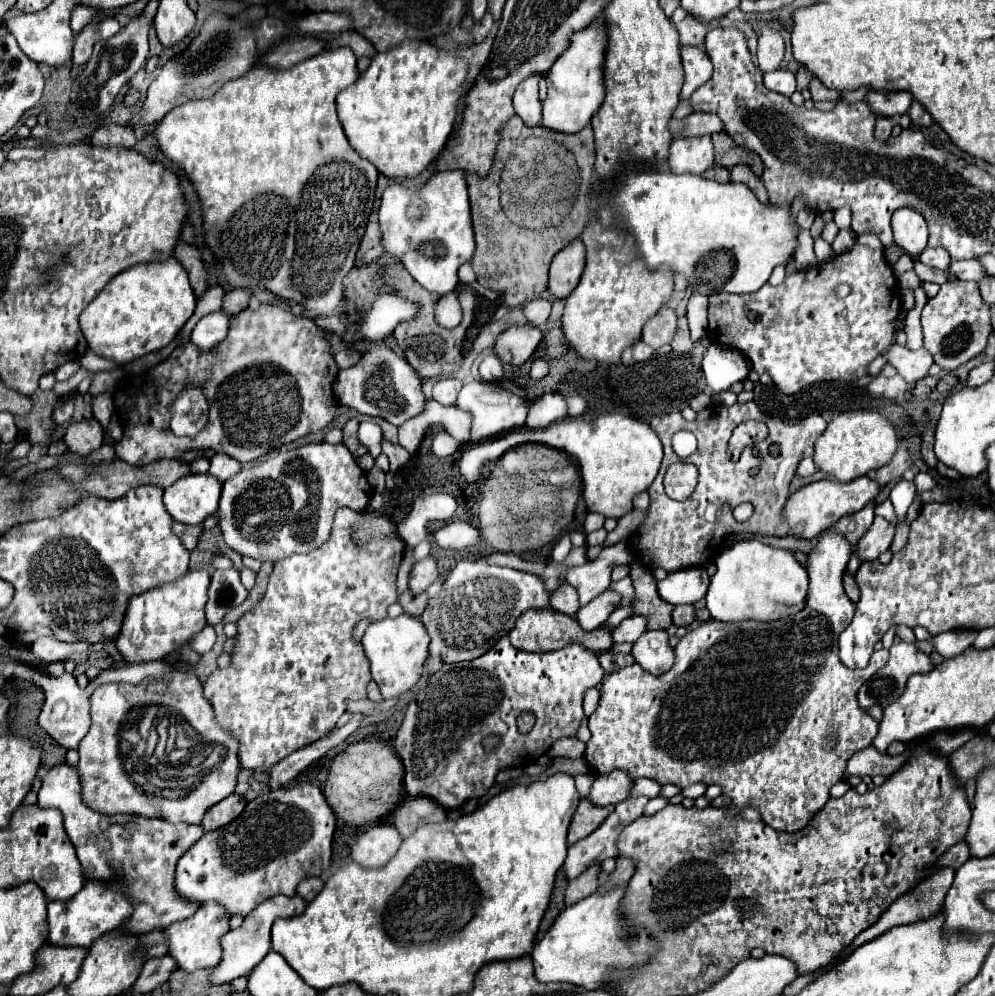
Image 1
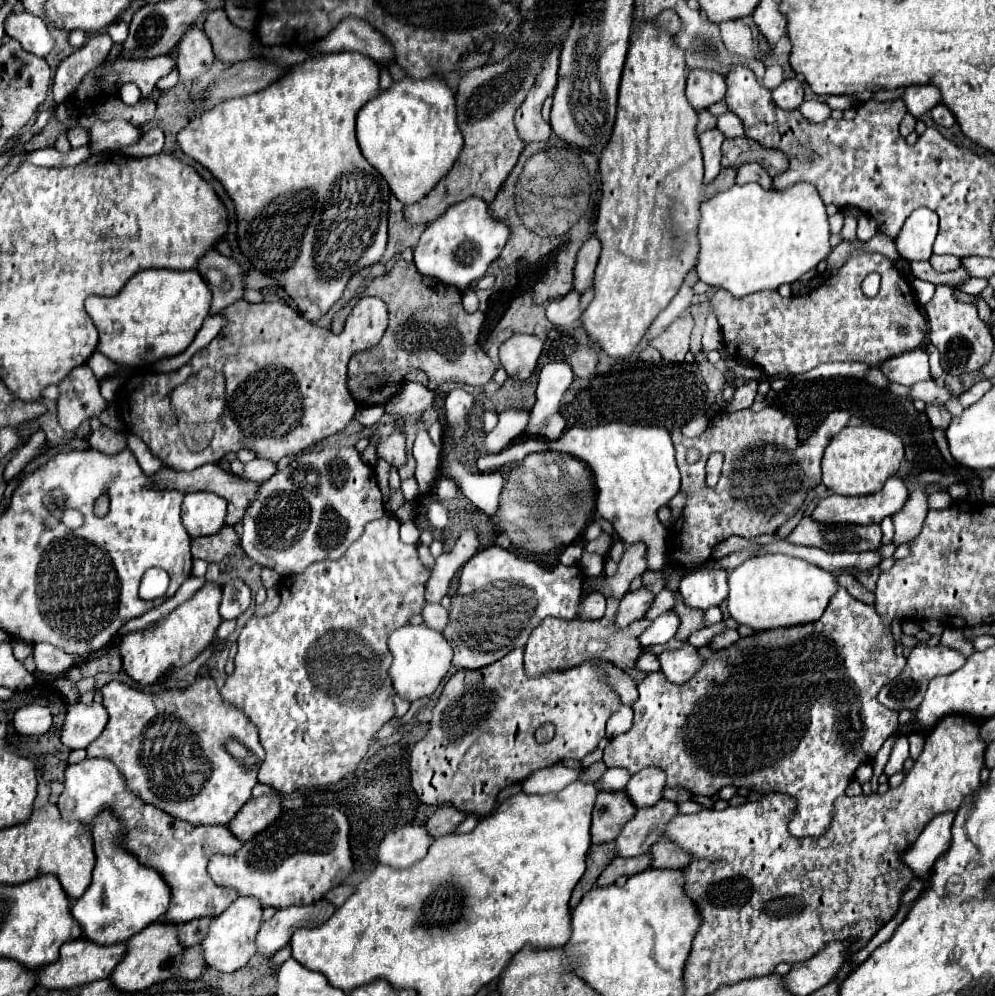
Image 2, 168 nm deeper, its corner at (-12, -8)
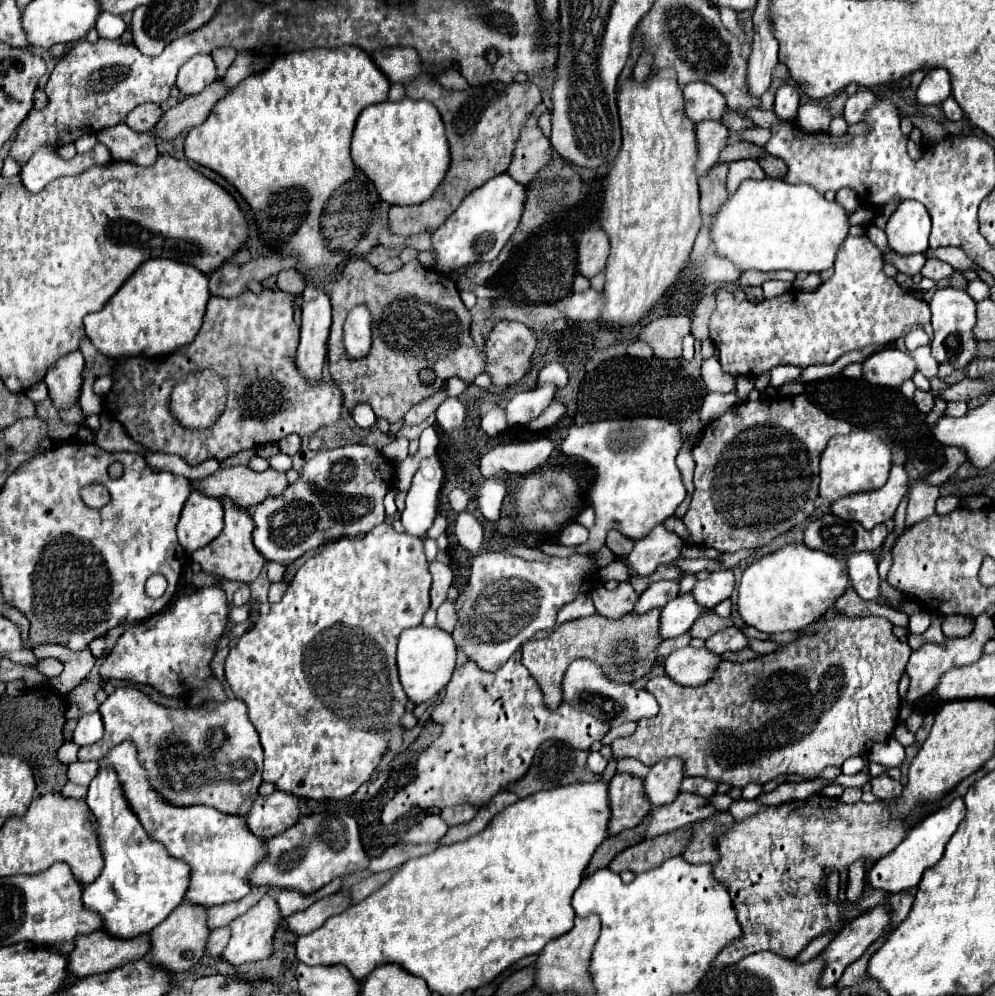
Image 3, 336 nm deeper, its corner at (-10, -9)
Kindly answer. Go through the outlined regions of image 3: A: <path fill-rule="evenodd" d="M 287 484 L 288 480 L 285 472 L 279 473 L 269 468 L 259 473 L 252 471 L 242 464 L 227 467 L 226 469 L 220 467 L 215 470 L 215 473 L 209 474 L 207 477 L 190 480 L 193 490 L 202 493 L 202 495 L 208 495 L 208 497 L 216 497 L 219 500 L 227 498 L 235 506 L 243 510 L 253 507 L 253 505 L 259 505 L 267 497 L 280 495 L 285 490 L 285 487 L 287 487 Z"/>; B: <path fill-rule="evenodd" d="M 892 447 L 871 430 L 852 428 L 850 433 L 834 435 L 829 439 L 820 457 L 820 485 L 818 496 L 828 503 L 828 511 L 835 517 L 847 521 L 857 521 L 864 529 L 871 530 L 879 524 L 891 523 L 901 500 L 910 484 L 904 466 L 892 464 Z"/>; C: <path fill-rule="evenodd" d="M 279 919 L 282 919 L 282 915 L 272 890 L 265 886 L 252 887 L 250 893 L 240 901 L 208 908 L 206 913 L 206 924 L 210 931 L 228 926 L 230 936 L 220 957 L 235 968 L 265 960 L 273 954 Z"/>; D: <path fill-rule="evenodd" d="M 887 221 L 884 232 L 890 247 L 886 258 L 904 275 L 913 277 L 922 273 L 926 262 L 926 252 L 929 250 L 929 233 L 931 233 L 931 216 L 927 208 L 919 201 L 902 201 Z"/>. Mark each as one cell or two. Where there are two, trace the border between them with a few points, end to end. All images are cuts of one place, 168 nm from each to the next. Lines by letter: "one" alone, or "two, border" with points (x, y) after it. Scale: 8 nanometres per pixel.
A: one
B: two, border (892, 464), (887, 480), (879, 488), (841, 496), (828, 503)
C: two, border (271, 893), (264, 894), (253, 906), (237, 916), (228, 926)
D: two, border (890, 250), (892, 249), (901, 255), (925, 254)

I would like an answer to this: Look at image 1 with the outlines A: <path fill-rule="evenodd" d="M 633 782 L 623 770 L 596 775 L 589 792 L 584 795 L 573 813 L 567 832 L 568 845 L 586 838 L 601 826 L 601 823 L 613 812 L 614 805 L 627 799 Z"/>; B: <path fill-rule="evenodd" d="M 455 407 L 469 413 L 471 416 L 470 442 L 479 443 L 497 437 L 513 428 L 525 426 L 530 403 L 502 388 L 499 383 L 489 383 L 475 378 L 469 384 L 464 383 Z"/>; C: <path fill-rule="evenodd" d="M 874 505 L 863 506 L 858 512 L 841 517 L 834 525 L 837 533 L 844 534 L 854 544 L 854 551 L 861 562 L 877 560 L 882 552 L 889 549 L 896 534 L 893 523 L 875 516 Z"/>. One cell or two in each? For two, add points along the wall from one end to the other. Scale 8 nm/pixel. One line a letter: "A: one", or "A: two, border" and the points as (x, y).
A: two, border (583, 798), (596, 806), (613, 805)
B: one
C: two, border (875, 516), (871, 525), (856, 542), (855, 546)

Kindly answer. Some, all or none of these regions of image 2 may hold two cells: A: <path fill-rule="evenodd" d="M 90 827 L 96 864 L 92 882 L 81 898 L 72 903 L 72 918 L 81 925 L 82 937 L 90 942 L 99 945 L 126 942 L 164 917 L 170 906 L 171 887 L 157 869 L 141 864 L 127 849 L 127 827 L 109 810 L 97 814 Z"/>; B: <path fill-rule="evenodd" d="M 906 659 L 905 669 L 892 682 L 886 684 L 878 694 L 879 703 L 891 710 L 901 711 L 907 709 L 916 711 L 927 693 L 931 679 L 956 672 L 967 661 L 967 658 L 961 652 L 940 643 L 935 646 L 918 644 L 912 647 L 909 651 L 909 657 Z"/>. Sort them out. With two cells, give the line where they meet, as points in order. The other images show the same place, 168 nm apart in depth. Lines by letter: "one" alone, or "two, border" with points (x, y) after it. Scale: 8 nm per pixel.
A: one
B: one

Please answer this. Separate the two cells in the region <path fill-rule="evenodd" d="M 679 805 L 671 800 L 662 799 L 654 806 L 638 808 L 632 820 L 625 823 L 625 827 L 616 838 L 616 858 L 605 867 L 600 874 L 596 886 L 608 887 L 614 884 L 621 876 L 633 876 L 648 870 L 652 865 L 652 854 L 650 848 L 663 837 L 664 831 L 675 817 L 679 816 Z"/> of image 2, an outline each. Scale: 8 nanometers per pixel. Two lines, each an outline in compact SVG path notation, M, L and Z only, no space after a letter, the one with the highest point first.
M662 799L654 806L638 808L616 838L616 856L632 858L646 854L679 815L679 805L671 800Z
M650 851L632 858L616 856L616 858L605 867L603 873L600 874L596 886L608 887L610 884L614 884L619 877L630 877L633 876L633 874L639 874L639 872L648 870L651 865L652 854L650 854Z

